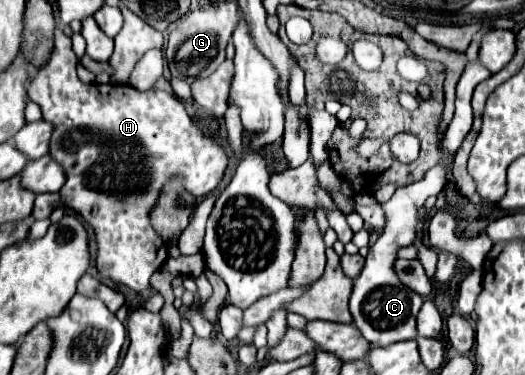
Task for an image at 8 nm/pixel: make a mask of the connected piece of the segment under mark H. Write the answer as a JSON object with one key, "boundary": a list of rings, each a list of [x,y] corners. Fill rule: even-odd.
{"boundary":[[[55,27],[53,47],[51,47],[51,53],[49,53],[49,57],[47,57],[47,63],[35,73],[35,77],[31,79],[29,89],[27,89],[27,91],[29,91],[29,99],[35,101],[35,103],[41,107],[43,119],[49,121],[49,123],[55,123],[55,131],[53,131],[53,137],[51,137],[51,151],[49,151],[49,153],[53,155],[53,159],[57,159],[57,161],[63,165],[65,175],[67,175],[67,181],[65,181],[65,185],[61,187],[59,195],[61,195],[63,205],[67,205],[67,207],[75,209],[77,213],[81,213],[81,217],[95,229],[95,235],[97,235],[97,269],[99,269],[99,273],[101,273],[103,277],[113,279],[115,283],[127,285],[129,289],[149,289],[149,287],[151,287],[151,285],[149,285],[151,275],[167,261],[167,245],[163,243],[163,239],[159,237],[159,233],[153,229],[151,217],[149,217],[151,209],[153,209],[153,207],[157,205],[157,201],[159,201],[159,195],[161,195],[161,191],[163,191],[163,187],[165,187],[165,181],[171,181],[171,179],[179,177],[179,179],[183,179],[183,187],[185,187],[193,197],[201,199],[203,195],[209,195],[209,193],[213,193],[213,191],[217,189],[217,185],[219,185],[219,181],[221,181],[221,177],[223,177],[223,173],[225,173],[225,169],[227,169],[229,157],[227,157],[227,153],[223,151],[223,147],[219,147],[211,137],[207,137],[207,135],[201,131],[201,127],[199,127],[197,123],[191,121],[191,115],[187,113],[185,105],[181,105],[181,101],[175,99],[171,93],[161,91],[161,89],[137,91],[137,89],[133,89],[131,85],[113,85],[113,83],[107,83],[107,85],[89,83],[89,85],[85,85],[85,83],[79,81],[75,67],[77,67],[77,57],[75,57],[75,53],[73,53],[73,49],[71,49],[71,39],[69,39],[59,27]]]}

